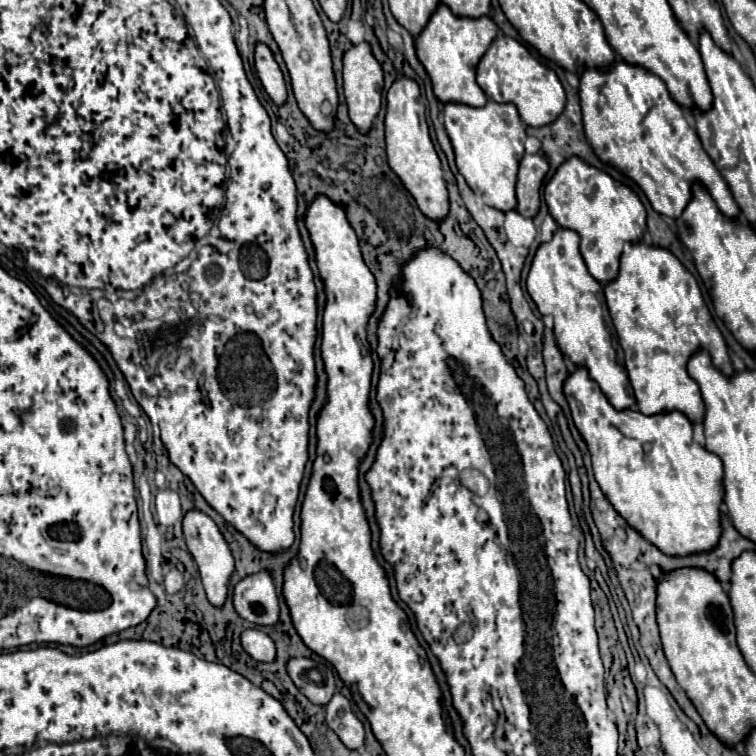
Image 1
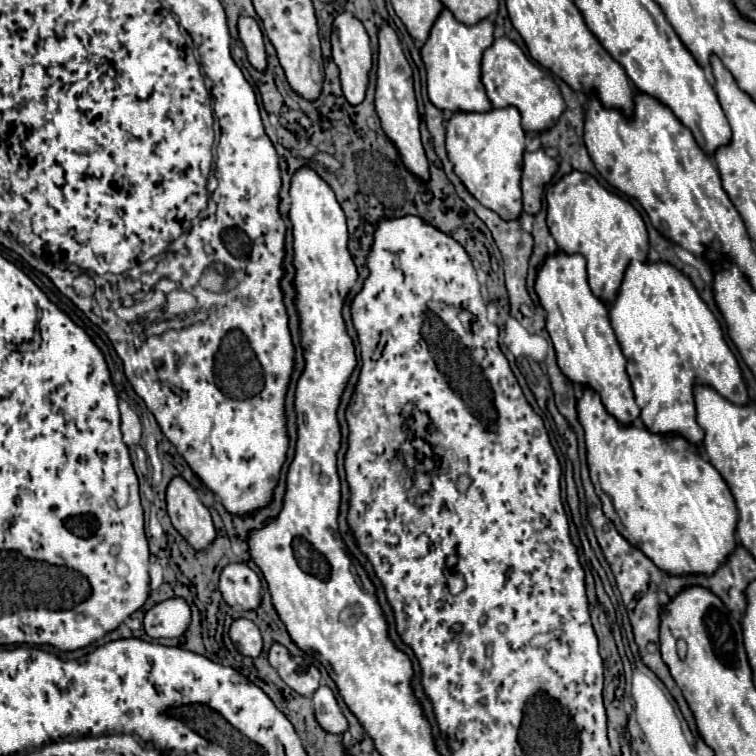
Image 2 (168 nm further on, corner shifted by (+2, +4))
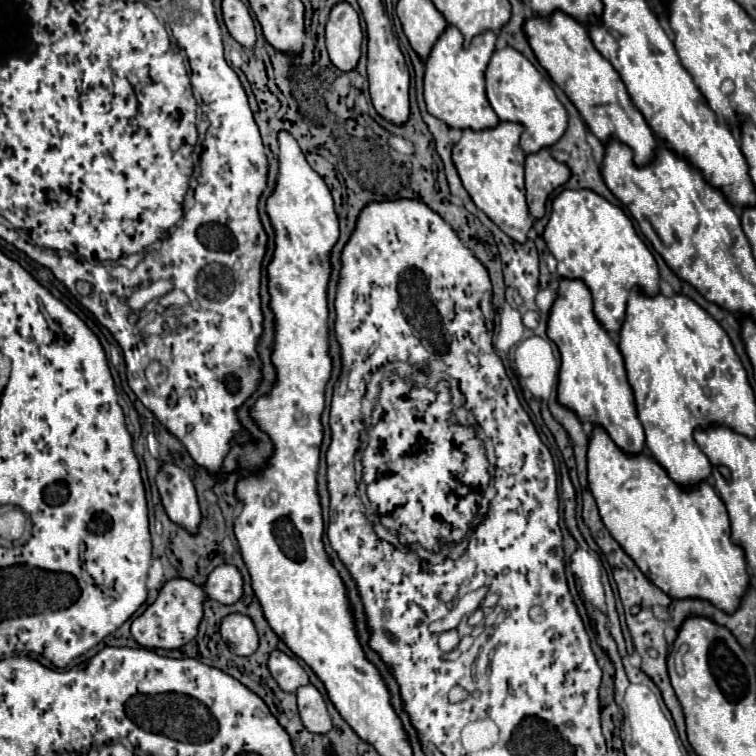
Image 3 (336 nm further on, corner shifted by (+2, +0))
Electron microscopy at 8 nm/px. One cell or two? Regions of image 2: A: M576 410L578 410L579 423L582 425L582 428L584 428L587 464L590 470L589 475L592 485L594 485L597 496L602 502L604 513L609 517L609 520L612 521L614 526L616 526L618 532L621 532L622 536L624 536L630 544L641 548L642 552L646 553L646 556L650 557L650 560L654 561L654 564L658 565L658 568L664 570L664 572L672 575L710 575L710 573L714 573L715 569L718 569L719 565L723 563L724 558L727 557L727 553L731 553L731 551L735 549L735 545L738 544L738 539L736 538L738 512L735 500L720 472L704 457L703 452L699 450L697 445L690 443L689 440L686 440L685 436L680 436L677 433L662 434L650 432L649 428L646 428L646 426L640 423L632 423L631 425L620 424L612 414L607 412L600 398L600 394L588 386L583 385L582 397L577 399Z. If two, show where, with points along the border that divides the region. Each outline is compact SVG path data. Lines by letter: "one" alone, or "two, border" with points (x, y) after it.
A: one

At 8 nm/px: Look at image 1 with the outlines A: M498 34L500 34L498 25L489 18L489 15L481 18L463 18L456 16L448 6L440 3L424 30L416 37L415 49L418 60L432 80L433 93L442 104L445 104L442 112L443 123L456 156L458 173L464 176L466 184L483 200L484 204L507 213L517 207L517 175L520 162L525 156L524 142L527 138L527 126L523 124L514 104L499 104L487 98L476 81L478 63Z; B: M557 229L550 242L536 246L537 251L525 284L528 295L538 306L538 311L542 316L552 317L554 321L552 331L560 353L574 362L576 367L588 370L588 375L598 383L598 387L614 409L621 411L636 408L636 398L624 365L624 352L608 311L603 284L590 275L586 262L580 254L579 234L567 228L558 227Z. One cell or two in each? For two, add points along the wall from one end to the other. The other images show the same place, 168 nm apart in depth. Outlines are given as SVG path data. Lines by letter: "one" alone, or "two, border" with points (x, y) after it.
A: two, border (488, 98), (486, 103), (479, 107), (453, 102), (448, 102), (445, 105)
B: one

